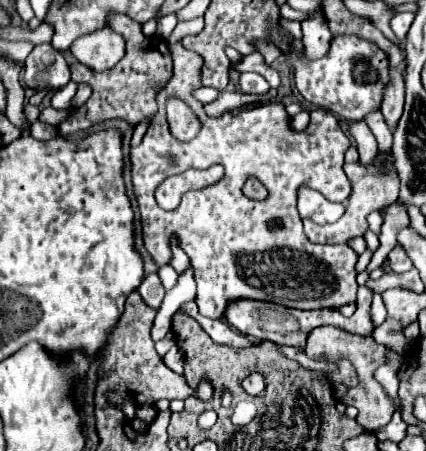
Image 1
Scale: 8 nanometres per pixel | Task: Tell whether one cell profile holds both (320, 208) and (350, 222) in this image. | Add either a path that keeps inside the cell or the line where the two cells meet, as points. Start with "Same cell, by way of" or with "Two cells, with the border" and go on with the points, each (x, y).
Two cells, with the border (304, 222), (310, 221), (311, 223), (319, 225), (335, 224), (337, 222), (337, 219), (340, 219), (345, 214), (345, 204)

